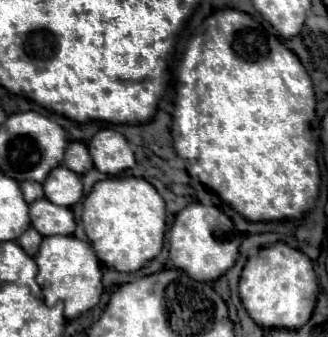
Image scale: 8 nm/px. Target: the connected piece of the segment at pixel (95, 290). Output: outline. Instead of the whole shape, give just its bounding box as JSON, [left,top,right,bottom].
[36,235,102,319]

